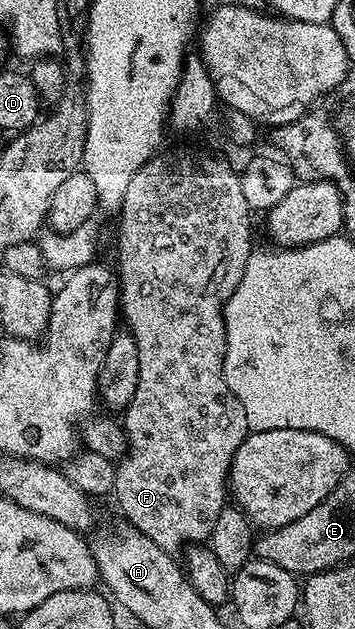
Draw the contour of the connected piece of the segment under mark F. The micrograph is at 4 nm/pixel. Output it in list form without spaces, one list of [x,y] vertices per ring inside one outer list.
[[[174,150],[171,154],[155,153],[132,176],[128,188],[124,192],[118,218],[118,266],[116,277],[120,287],[120,310],[130,321],[128,332],[136,340],[136,348],[140,348],[140,380],[136,380],[136,396],[126,405],[124,411],[124,429],[129,446],[128,453],[117,463],[114,471],[114,488],[112,498],[118,501],[122,509],[121,517],[135,526],[152,544],[160,544],[160,548],[171,552],[181,551],[195,544],[202,544],[209,539],[212,528],[216,528],[216,520],[220,520],[220,512],[228,504],[228,479],[230,465],[236,456],[236,448],[251,433],[248,416],[244,416],[244,407],[240,400],[232,396],[222,371],[222,355],[226,353],[226,325],[224,310],[226,301],[236,292],[240,280],[244,276],[246,261],[252,249],[250,243],[250,217],[252,211],[248,200],[244,200],[244,192],[240,189],[239,171],[233,170],[222,158],[214,154],[205,154],[202,150]]]

